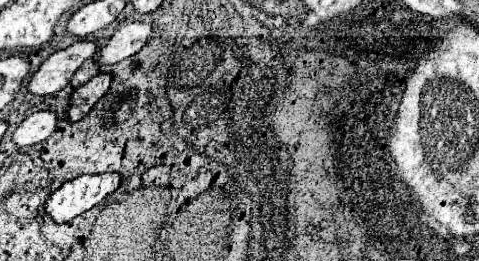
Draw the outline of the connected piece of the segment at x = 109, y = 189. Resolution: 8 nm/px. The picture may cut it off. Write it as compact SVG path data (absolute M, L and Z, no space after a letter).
M120 173L80 175L72 181L66 181L58 191L52 193L52 197L46 201L46 211L56 223L66 223L98 205L104 197L114 193L120 183Z

